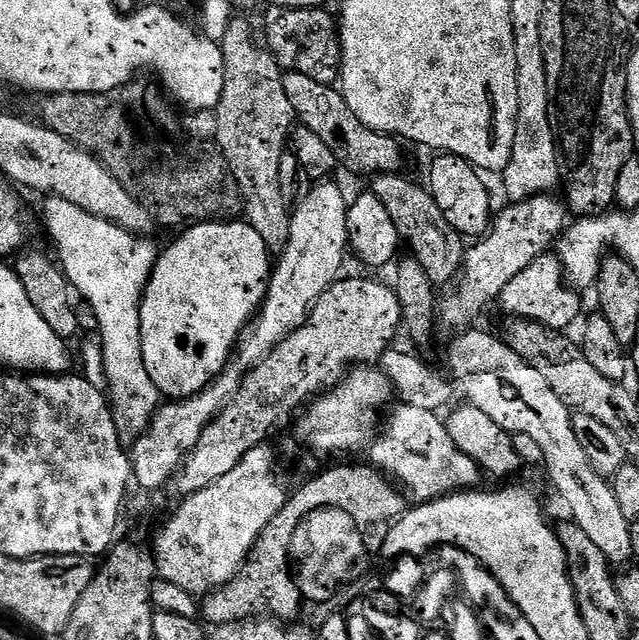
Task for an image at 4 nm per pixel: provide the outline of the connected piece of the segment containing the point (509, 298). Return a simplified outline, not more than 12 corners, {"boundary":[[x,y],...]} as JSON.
{"boundary":[[548,252],[523,267],[499,305],[565,331],[582,294]]}

